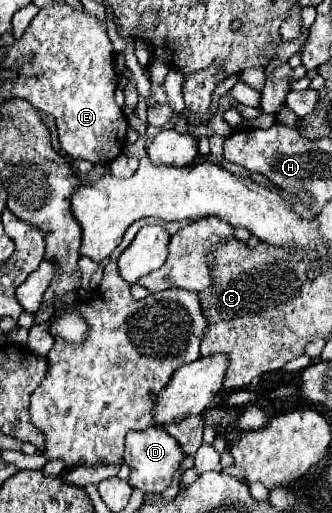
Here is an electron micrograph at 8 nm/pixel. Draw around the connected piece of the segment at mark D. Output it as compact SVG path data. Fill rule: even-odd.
M150 427L146 431L132 431L126 435L126 449L124 449L124 463L130 467L130 479L128 483L134 489L140 489L142 493L162 493L170 481L176 469L180 467L184 459L184 453L180 451L180 445L174 437L170 437L162 427Z

